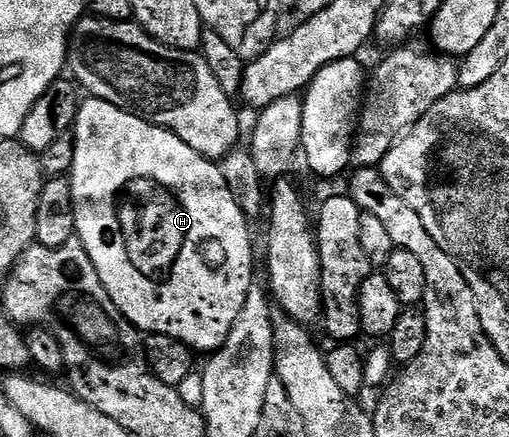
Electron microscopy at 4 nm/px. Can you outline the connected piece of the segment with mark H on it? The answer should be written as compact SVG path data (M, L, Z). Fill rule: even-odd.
M85 97L80 104L74 127L74 164L70 181L72 183L72 199L74 200L74 220L76 221L76 237L86 248L106 292L112 302L123 312L124 317L145 335L165 334L182 340L193 351L208 350L215 352L228 341L232 329L236 326L238 316L244 311L246 296L254 284L252 278L252 234L248 231L250 220L231 195L226 180L223 179L221 167L211 158L203 158L190 144L186 144L174 132L163 130L153 122L142 120L138 115L124 110L121 106L110 104L101 98Z

